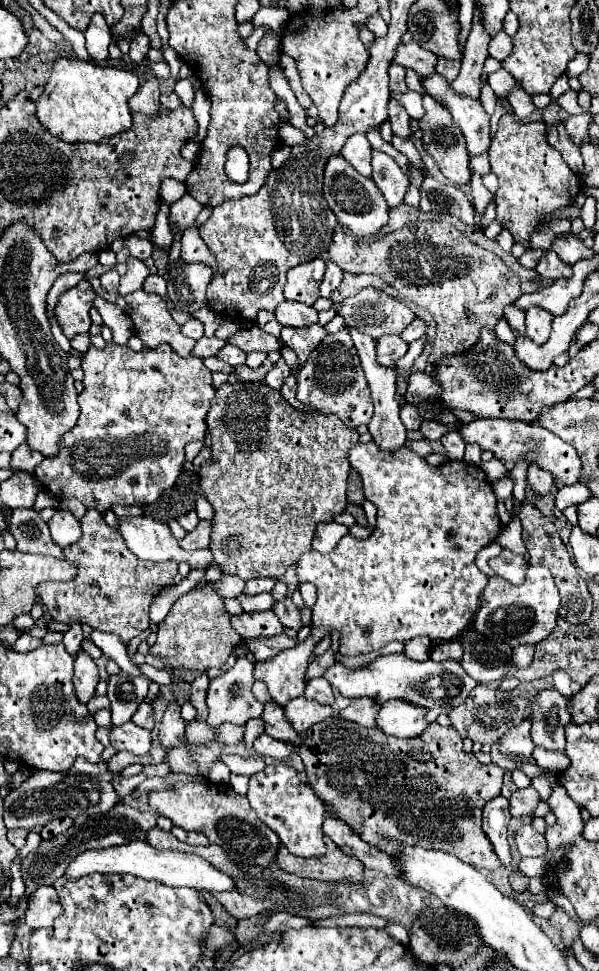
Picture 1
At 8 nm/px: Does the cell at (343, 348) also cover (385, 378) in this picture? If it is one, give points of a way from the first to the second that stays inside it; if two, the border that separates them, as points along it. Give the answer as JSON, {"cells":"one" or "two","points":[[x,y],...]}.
{"cells":"two","points":[[348,328],[358,353],[360,364],[363,366],[363,371],[369,384],[372,404],[374,405],[374,413],[367,425]]}

